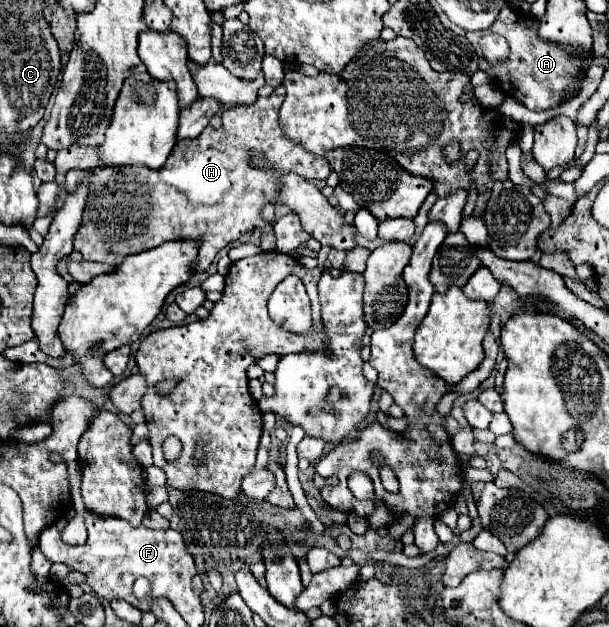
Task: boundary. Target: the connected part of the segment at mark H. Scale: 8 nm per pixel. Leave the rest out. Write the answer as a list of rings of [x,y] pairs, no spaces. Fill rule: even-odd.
[[[284,86],[274,88],[274,92],[268,98],[256,98],[254,104],[242,104],[232,110],[222,110],[220,120],[222,128],[216,130],[212,126],[206,126],[204,132],[192,140],[180,140],[170,154],[168,162],[160,170],[148,170],[144,164],[136,166],[106,166],[94,170],[94,176],[90,178],[90,194],[86,200],[86,210],[82,216],[82,224],[74,236],[74,250],[84,256],[84,260],[92,262],[106,262],[112,266],[118,266],[124,256],[138,254],[150,248],[156,248],[162,242],[168,240],[182,240],[182,238],[194,238],[200,240],[200,254],[198,264],[194,266],[196,272],[204,272],[214,256],[226,248],[230,242],[238,240],[242,234],[260,228],[262,230],[262,250],[270,252],[276,248],[276,240],[272,236],[270,224],[260,216],[262,208],[266,204],[276,204],[278,194],[282,188],[282,176],[288,172],[296,172],[298,176],[306,180],[326,180],[332,168],[328,166],[328,160],[316,154],[310,154],[304,150],[304,146],[294,144],[280,128],[278,124],[278,110],[282,106],[282,100],[286,96]],[[250,154],[264,156],[272,168],[260,168],[254,162],[250,162]]]

